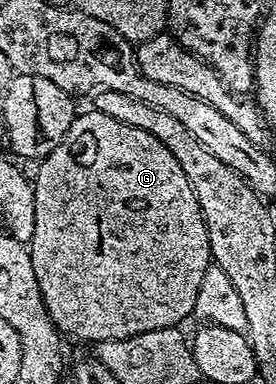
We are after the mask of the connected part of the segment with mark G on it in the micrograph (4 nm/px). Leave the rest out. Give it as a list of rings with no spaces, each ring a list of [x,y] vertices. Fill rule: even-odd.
[[[97,111],[81,112],[70,123],[70,131],[66,131],[62,143],[58,143],[58,147],[54,147],[54,151],[50,151],[50,155],[40,161],[38,179],[32,185],[32,190],[34,191],[34,235],[30,242],[30,252],[34,263],[34,275],[38,279],[38,287],[46,311],[65,338],[73,337],[76,341],[97,341],[97,343],[121,341],[130,339],[134,335],[142,335],[146,331],[171,329],[179,326],[181,324],[179,321],[193,316],[195,300],[198,299],[203,276],[213,264],[210,239],[200,204],[190,187],[190,179],[186,179],[186,171],[182,171],[176,154],[171,153],[158,139],[154,139],[154,135],[118,122]]]

